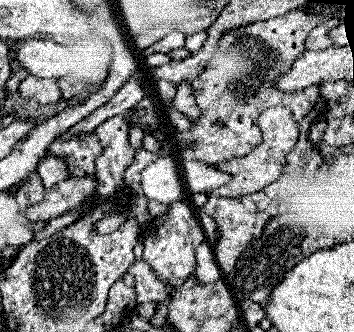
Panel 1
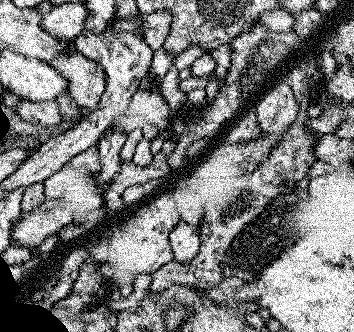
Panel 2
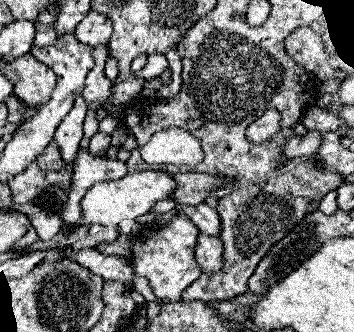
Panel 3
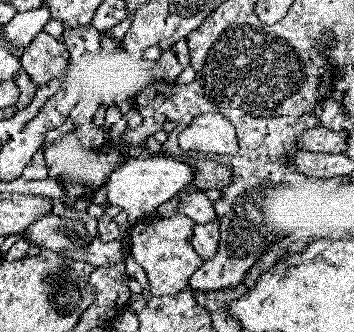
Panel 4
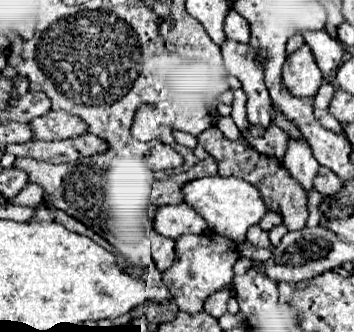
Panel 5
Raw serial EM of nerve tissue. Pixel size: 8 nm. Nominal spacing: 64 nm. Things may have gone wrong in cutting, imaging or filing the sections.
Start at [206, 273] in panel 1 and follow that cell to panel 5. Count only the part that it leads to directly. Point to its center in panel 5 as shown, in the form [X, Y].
[161, 250]

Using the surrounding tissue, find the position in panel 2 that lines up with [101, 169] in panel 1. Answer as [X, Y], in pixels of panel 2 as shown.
[95, 189]

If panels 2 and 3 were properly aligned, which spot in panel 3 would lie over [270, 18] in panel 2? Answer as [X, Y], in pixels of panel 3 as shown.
[221, 11]

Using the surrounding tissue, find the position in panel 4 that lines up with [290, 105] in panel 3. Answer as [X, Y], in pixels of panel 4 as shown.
[306, 101]

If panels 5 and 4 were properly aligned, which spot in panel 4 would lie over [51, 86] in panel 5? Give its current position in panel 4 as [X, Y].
[291, 104]

